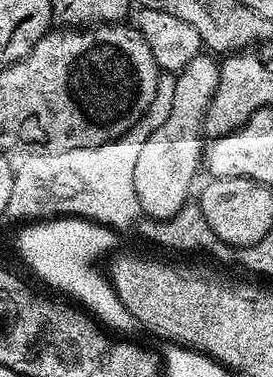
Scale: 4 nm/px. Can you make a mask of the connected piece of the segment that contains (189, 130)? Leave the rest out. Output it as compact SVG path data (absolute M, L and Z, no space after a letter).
M201 52L186 68L175 75L173 81L173 103L170 114L166 116L154 132L141 144L138 160L134 164L134 188L137 189L137 200L141 211L150 218L169 218L174 216L189 201L188 193L192 190L192 181L196 178L196 169L202 166L202 129L204 113L220 83L220 65L211 53Z

